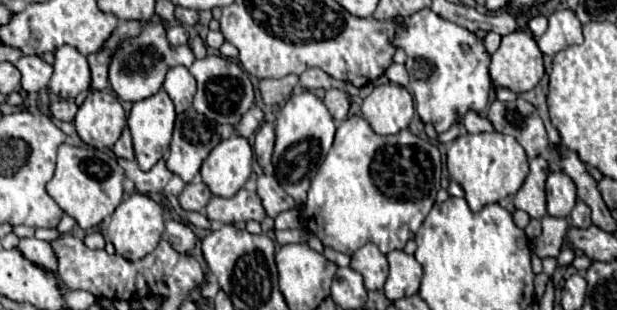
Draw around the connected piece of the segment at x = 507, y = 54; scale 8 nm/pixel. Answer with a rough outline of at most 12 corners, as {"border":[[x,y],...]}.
{"border":[[523,31],[501,41],[489,65],[495,89],[531,91],[543,53]]}

